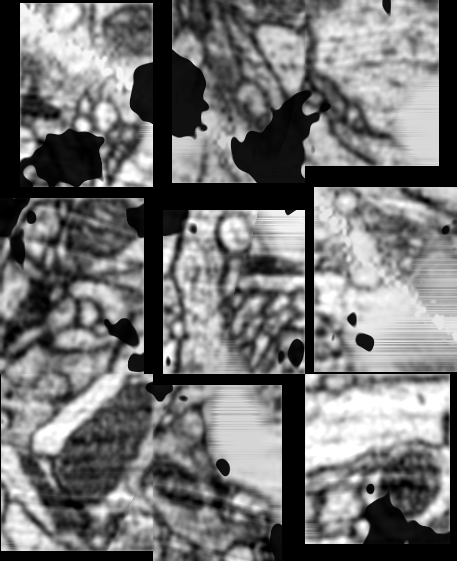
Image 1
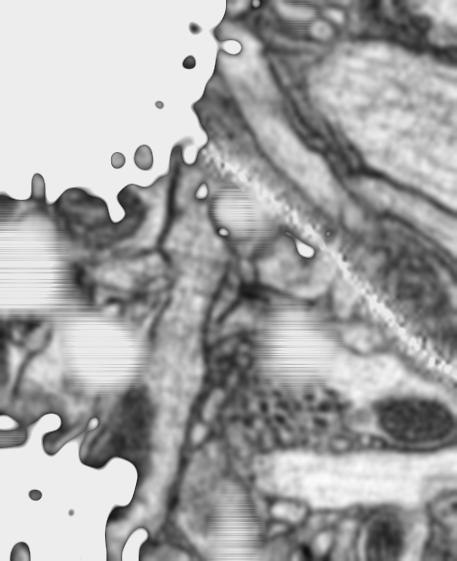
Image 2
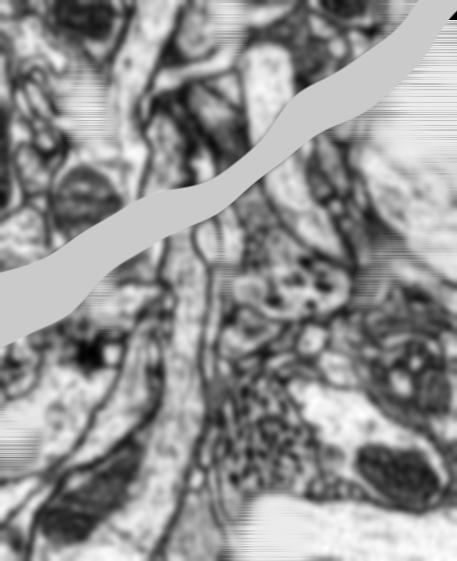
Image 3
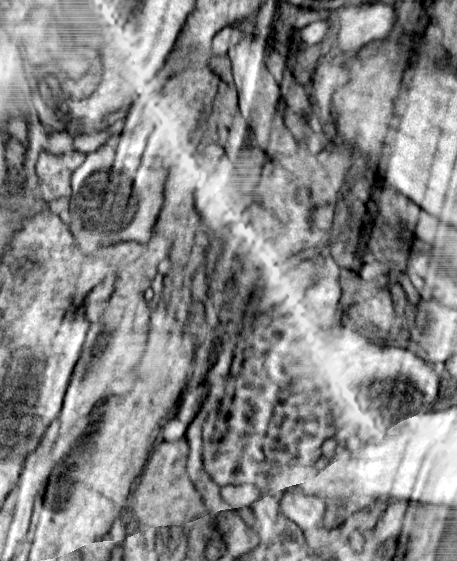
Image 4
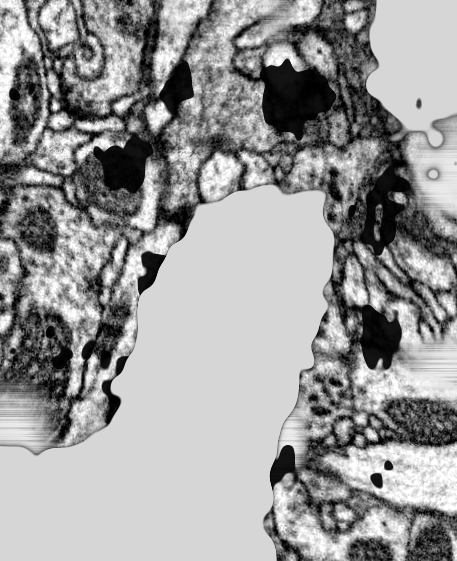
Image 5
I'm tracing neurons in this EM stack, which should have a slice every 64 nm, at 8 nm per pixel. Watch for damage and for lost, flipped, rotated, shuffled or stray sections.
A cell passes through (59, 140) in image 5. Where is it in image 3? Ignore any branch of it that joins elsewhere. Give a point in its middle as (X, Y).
(36, 171)

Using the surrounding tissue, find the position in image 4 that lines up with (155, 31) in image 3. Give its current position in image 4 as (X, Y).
(173, 12)

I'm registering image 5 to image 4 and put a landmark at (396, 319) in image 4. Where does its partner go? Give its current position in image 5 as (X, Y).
(425, 338)

